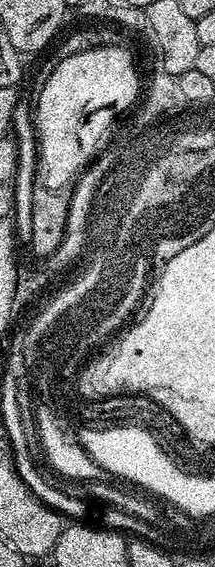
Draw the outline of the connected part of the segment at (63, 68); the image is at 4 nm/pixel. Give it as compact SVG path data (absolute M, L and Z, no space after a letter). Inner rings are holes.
M109 44L107 46L95 46L90 48L86 52L78 52L74 56L66 56L65 58L59 59L55 63L57 66L53 68L48 74L48 79L44 82L44 87L40 90L40 95L36 95L34 98L35 105L49 105L49 106L76 106L78 104L78 110L74 114L34 114L34 124L36 124L36 134L40 137L40 151L38 151L38 157L43 160L44 168L42 176L46 178L49 185L54 183L59 184L61 180L67 180L70 176L71 170L81 170L83 171L85 167L89 165L90 157L88 154L92 154L92 146L96 146L96 138L100 138L100 122L108 122L108 108L121 108L124 106L124 102L128 102L130 99L139 99L142 94L142 86L140 90L140 78L136 75L136 62L123 50L120 46L115 46L115 44ZM88 102L106 102L108 106L94 106L94 110L88 106Z

